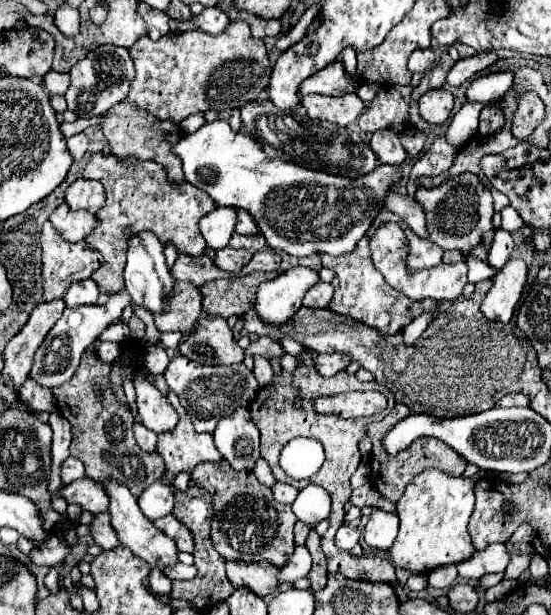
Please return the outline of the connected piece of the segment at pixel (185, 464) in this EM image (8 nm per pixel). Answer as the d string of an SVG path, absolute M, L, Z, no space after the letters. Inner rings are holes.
M169 389L167 399L171 405L177 405L179 423L171 433L157 435L157 453L165 461L165 469L173 475L191 473L195 465L205 461L219 461L221 453L213 443L211 433L197 433L187 417L187 411L179 403L175 391Z

